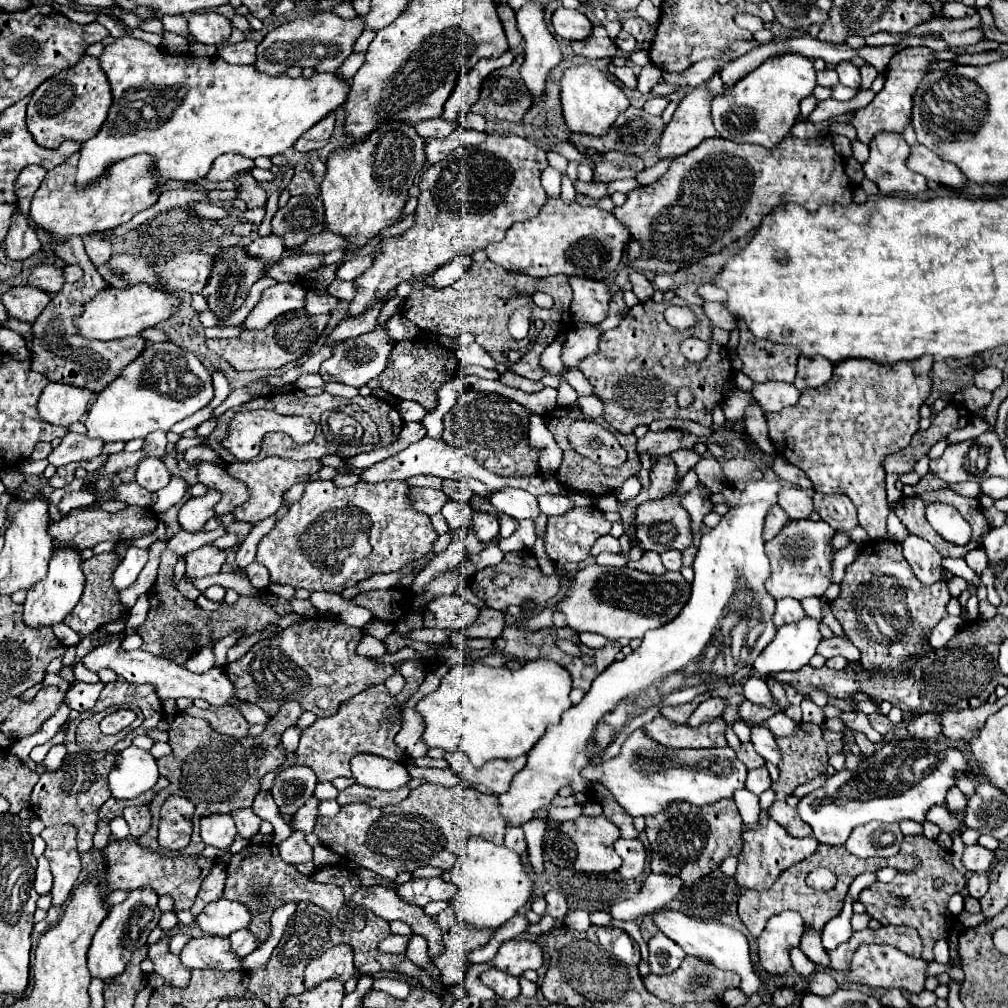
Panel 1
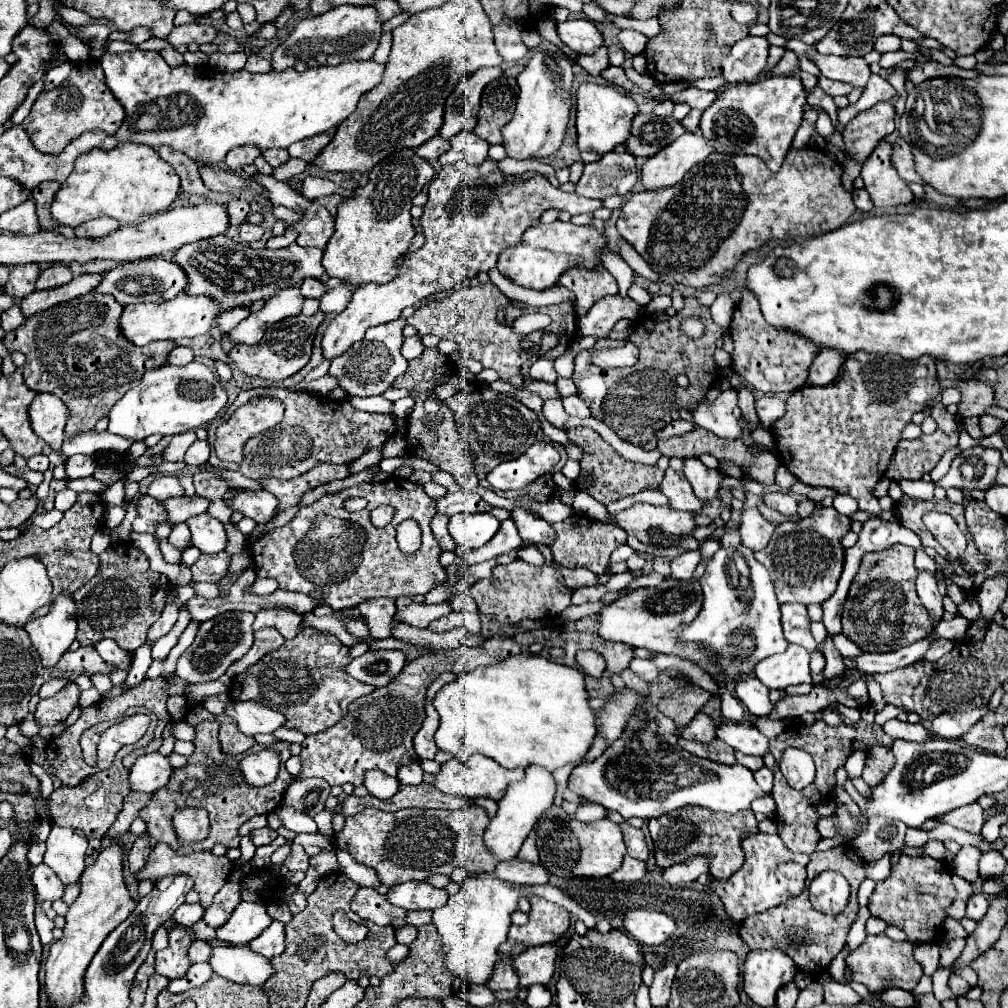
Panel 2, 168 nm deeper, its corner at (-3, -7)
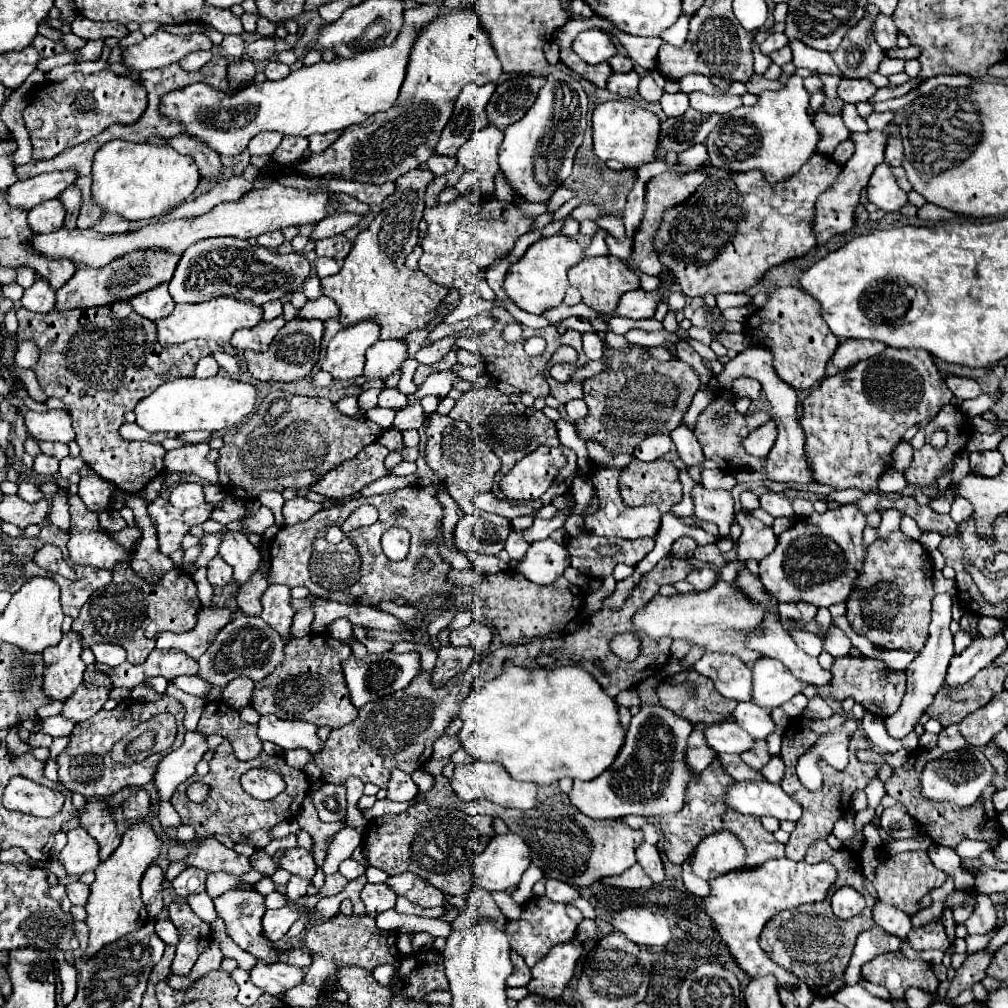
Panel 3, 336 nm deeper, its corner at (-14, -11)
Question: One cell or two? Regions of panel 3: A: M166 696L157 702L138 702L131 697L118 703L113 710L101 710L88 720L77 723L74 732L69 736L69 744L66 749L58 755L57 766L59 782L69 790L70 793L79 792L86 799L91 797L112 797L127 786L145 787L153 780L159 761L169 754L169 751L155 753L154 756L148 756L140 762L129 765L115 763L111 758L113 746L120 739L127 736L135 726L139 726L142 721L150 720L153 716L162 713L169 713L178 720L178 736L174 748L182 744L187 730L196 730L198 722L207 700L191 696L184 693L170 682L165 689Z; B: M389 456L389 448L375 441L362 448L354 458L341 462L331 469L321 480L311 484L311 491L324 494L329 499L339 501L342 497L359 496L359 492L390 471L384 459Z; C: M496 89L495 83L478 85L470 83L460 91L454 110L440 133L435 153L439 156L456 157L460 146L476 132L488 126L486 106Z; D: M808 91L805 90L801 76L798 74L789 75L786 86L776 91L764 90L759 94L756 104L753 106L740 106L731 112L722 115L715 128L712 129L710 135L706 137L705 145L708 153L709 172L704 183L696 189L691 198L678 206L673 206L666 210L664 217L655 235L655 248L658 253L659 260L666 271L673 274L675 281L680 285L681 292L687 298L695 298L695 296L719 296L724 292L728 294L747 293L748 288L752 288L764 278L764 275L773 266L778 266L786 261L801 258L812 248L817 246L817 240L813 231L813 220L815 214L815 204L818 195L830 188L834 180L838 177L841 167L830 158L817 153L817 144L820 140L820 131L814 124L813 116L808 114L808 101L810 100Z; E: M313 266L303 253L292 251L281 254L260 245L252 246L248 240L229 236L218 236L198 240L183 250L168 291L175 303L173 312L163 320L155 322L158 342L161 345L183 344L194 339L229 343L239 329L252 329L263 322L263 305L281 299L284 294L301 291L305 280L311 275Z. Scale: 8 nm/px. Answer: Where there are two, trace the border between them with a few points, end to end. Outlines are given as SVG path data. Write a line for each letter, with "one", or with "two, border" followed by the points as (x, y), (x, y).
A: two, border (166, 695), (174, 696), (183, 706), (182, 723), (186, 730)
B: one
C: one
D: two, border (816, 153), (792, 175), (775, 183), (768, 183), (757, 170), (733, 172), (712, 169)
E: two, border (175, 305), (200, 303), (213, 297), (231, 295), (262, 307)

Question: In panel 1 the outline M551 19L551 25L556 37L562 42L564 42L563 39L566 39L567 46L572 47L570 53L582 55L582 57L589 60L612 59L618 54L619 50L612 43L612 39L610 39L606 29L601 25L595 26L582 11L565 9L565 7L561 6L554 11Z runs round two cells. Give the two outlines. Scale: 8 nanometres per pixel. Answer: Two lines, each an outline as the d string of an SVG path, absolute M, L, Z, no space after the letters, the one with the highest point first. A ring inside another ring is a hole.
M563 6L554 11L551 19L556 37L562 42L566 39L566 43L590 37L595 26L582 11L565 9Z
M594 26L592 35L581 41L567 43L568 47L572 47L570 53L585 57L589 60L596 59L612 59L616 57L619 50L612 43L606 29L603 26Z

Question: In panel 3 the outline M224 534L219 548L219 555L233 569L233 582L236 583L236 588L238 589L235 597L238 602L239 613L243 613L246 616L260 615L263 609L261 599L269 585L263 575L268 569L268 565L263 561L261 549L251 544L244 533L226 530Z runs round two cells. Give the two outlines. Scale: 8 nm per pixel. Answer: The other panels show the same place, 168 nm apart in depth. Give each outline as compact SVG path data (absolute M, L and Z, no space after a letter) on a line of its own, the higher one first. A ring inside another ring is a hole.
M225 531L219 555L233 569L233 582L241 589L259 570L263 555L261 549L249 542L244 533Z
M261 561L261 565L251 580L244 584L244 587L238 589L235 593L238 602L239 613L246 616L260 615L262 612L261 599L264 592L268 589L268 585L264 578L264 572L268 569L265 561Z

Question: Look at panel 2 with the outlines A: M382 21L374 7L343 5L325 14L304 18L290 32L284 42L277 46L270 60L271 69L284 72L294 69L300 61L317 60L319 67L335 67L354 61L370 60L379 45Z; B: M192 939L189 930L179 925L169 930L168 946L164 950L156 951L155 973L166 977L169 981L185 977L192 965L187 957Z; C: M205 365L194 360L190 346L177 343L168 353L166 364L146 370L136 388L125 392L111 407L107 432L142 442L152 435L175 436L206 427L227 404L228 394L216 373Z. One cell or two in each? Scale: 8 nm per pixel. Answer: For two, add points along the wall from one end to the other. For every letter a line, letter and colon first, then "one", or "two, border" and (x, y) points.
A: one
B: one
C: two, border (193, 360), (183, 364), (166, 363)

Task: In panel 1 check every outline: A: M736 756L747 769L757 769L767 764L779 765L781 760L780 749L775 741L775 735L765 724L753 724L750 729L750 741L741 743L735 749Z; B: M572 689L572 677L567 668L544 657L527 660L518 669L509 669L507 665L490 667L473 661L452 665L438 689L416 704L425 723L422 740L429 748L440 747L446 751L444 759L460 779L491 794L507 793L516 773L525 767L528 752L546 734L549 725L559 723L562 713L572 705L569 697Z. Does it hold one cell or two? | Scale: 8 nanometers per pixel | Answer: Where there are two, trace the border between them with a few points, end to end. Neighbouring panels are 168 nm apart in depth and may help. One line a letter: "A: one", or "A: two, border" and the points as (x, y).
A: two, border (748, 742), (764, 759), (766, 764)
B: two, border (446, 752), (459, 750), (479, 767), (491, 758), (515, 758), (522, 754), (526, 756)

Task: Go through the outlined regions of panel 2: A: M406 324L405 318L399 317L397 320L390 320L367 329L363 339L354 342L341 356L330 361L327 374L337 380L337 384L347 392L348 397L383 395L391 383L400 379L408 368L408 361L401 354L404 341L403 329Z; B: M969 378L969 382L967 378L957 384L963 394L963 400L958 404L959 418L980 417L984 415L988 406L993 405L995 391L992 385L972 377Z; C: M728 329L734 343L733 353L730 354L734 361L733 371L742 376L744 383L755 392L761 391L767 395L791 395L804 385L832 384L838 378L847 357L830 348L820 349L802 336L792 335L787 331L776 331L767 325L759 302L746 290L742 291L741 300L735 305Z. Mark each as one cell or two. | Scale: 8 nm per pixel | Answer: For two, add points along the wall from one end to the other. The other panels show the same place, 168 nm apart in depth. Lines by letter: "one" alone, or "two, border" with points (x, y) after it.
A: one
B: one
C: two, border (820, 349), (808, 366), (806, 384)

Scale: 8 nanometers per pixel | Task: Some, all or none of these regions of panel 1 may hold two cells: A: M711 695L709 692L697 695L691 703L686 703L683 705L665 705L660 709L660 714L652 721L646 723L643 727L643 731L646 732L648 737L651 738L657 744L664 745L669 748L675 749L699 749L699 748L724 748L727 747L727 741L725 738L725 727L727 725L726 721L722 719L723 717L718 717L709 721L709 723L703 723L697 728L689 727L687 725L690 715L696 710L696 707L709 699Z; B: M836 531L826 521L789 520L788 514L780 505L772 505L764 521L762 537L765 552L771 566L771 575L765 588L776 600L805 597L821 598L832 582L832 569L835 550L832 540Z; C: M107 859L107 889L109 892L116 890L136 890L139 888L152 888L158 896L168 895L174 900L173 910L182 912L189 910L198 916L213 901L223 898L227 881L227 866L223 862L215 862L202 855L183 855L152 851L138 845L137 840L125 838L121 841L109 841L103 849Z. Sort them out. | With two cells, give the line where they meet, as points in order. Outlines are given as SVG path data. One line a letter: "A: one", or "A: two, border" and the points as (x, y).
A: two, border (661, 713), (678, 724), (686, 724)
B: two, border (789, 520), (774, 536), (765, 542)
C: two, border (215, 862), (203, 879), (190, 909)

